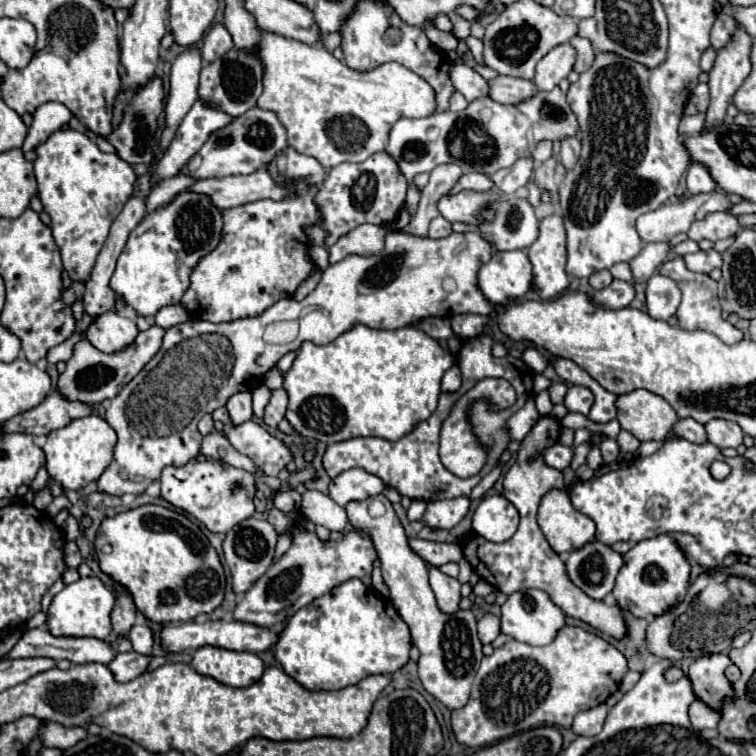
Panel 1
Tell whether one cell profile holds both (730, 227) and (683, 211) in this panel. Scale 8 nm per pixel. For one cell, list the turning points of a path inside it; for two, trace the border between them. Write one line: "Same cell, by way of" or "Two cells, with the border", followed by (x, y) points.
Two cells, with the border (687, 233), (690, 229), (690, 226), (696, 220), (701, 220), (702, 218), (707, 217), (707, 215), (711, 213), (716, 213), (719, 211), (728, 211)

